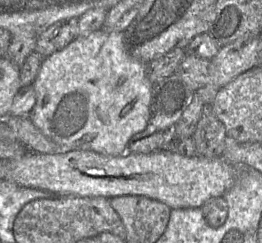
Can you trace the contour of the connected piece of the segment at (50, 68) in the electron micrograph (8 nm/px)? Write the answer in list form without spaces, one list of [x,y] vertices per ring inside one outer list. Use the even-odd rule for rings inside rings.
[[[102,28],[87,36],[77,36],[66,47],[43,59],[41,68],[33,82],[33,87],[36,94],[36,103],[29,117],[33,124],[48,139],[63,150],[90,150],[108,156],[120,156],[127,152],[131,138],[144,131],[149,122],[154,85],[148,76],[148,65],[129,53],[125,40],[125,33],[108,32]]]

